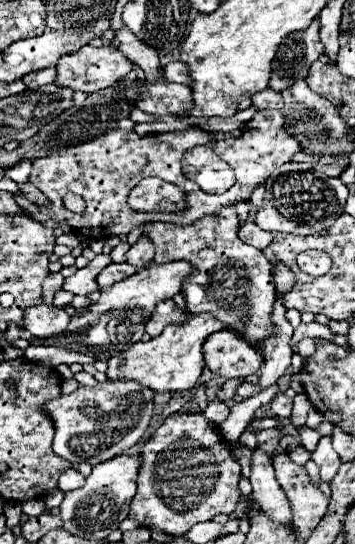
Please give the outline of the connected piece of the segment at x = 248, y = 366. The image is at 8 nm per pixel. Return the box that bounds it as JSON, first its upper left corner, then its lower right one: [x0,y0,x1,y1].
[202,331,262,379]

